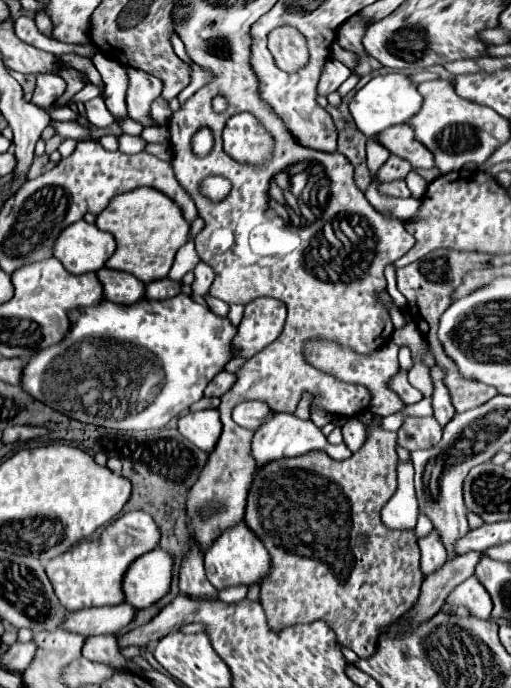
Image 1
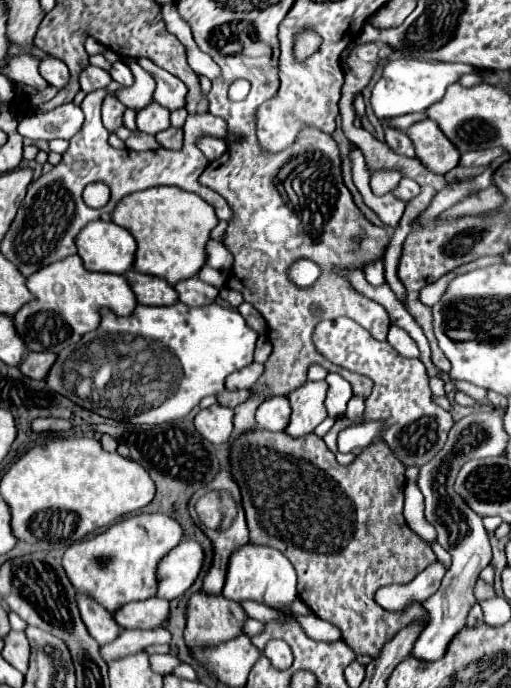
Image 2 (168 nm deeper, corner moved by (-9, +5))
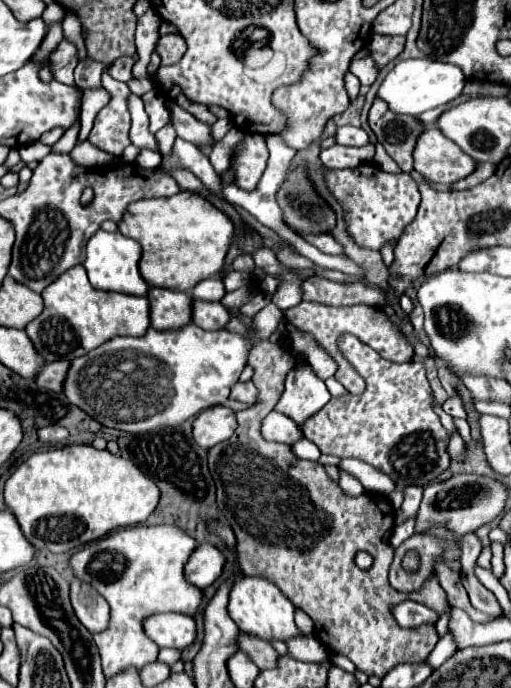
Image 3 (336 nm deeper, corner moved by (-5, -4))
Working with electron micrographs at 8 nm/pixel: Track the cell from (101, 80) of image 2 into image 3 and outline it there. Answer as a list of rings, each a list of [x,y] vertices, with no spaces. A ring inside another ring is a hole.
[[[66,12],[62,22],[63,37],[69,39],[78,50],[79,60],[82,61],[86,56],[84,39],[81,35],[81,23],[79,16],[74,12]]]

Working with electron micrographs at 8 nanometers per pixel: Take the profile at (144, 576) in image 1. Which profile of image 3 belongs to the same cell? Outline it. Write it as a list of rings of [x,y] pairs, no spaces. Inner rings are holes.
[[[201,543],[193,551],[191,559],[185,565],[185,577],[195,587],[205,589],[221,575],[223,565],[225,565],[223,553],[215,545],[211,545],[211,543]]]

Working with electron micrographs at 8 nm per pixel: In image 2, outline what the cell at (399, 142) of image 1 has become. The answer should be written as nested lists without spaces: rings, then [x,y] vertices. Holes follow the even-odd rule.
[[[425,118],[415,124],[411,124],[405,132],[413,146],[417,148],[417,158],[427,166],[431,172],[447,174],[451,168],[459,164],[459,152],[457,148],[445,138],[445,134],[439,130],[439,126]]]

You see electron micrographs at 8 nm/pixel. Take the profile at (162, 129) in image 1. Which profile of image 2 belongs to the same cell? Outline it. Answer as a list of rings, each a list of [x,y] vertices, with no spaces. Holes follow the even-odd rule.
[[[153,102],[147,108],[143,108],[141,112],[137,112],[137,126],[147,134],[157,134],[171,126],[169,110],[159,106],[157,102]]]

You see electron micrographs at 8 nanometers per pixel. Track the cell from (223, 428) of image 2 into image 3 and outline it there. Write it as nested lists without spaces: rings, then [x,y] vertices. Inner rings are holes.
[[[215,405],[199,413],[193,421],[193,439],[203,447],[211,449],[213,445],[227,441],[237,429],[235,413],[229,407]]]

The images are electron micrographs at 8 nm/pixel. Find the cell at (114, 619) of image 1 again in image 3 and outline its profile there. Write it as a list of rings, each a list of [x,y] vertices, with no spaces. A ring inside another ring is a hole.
[[[159,613],[145,619],[145,633],[159,647],[173,647],[181,651],[195,641],[197,625],[195,619],[189,615]]]

